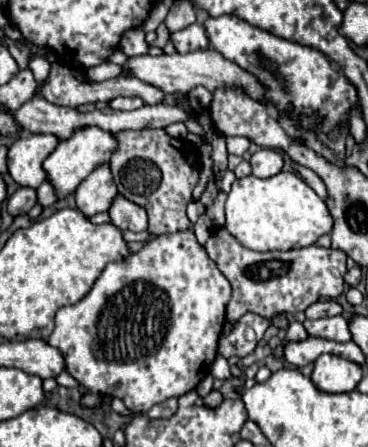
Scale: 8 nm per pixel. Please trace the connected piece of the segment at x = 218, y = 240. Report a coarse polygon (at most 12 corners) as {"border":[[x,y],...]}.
{"border":[[216,227],[226,319],[304,311],[344,291],[344,251],[260,253]]}

